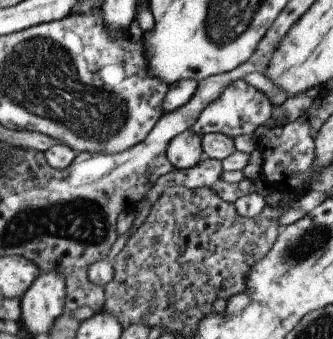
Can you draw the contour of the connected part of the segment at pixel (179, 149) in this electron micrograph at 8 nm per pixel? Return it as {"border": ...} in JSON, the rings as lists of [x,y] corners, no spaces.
{"border":[[[192,129],[177,134],[167,146],[168,160],[176,169],[187,169],[202,157],[201,136]]]}

